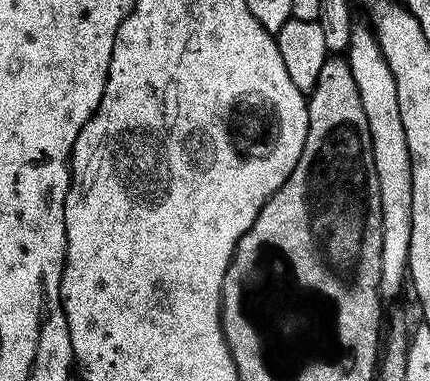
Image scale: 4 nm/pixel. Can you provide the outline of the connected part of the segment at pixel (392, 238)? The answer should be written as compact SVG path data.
M366 23L355 24L350 42L345 51L345 59L352 67L352 77L356 79L356 91L360 91L360 103L364 106L364 116L368 119L368 135L372 135L372 163L376 163L376 183L380 183L380 211L382 212L382 242L380 243L380 283L378 292L383 298L390 299L402 289L402 284L407 284L408 270L410 268L410 244L412 243L412 158L408 151L408 135L404 135L404 119L400 119L400 95L396 95L396 79L392 75L392 67L388 67L388 59L384 59L384 51L380 51L378 34Z

